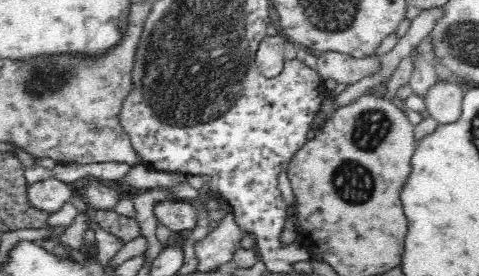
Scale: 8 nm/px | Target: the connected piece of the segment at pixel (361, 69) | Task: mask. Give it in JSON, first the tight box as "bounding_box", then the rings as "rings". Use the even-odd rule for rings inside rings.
{"bounding_box":[316,52,380,85],"rings":[[[326,52],[316,54],[320,75],[324,80],[334,79],[339,83],[346,85],[354,84],[364,77],[369,77],[378,70],[378,60],[380,56],[370,56],[364,59],[352,59],[347,55],[338,52]],[[368,62],[368,66],[364,66]],[[372,64],[372,66],[370,66]],[[368,68],[368,70],[366,70]]]}

